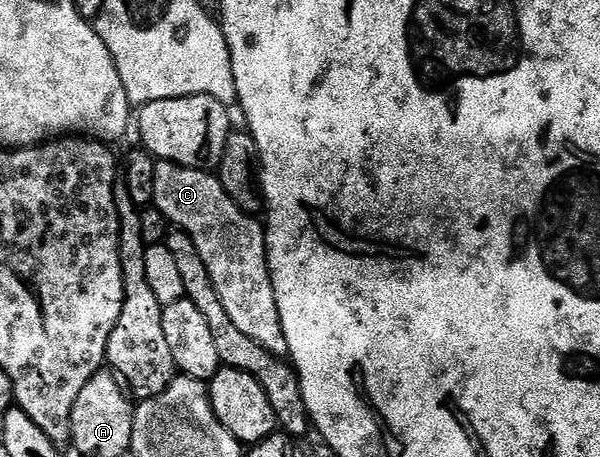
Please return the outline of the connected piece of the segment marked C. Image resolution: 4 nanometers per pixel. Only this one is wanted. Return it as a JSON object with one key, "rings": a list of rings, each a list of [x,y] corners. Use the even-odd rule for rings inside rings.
{"rings":[[[157,160],[154,171],[154,205],[160,210],[165,222],[172,221],[177,230],[192,236],[194,247],[198,247],[198,255],[202,255],[202,263],[206,263],[206,271],[210,271],[212,286],[220,296],[226,315],[230,315],[230,323],[270,353],[287,354],[288,344],[282,331],[282,319],[278,315],[278,303],[274,295],[272,272],[268,269],[268,238],[263,224],[256,222],[255,216],[242,212],[226,195],[219,176],[215,172],[204,173],[203,168],[191,169],[176,165],[173,161]]]}

